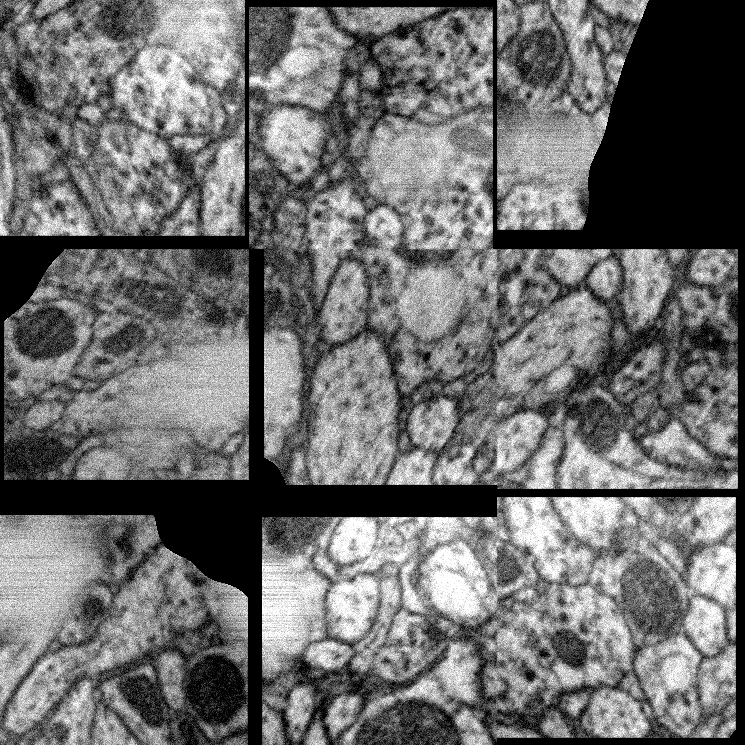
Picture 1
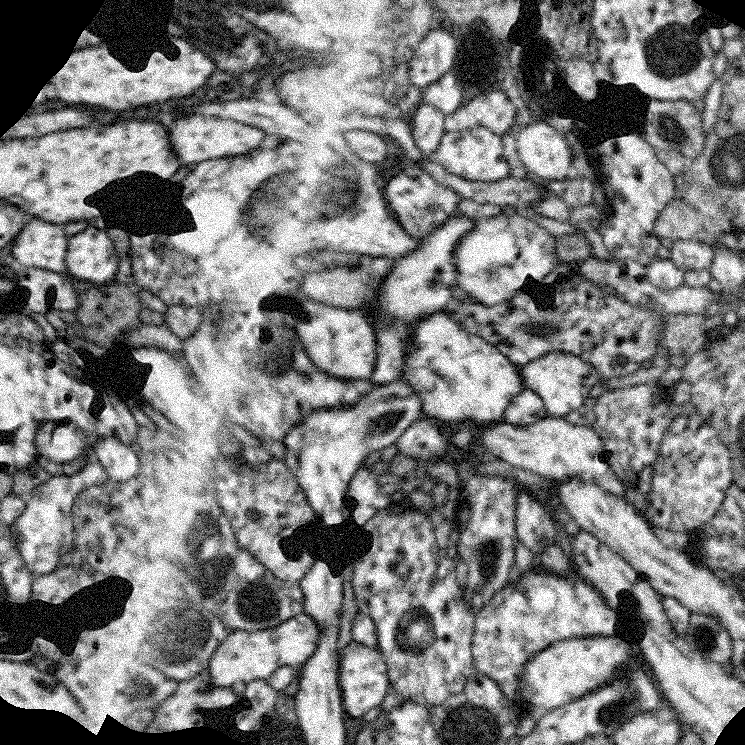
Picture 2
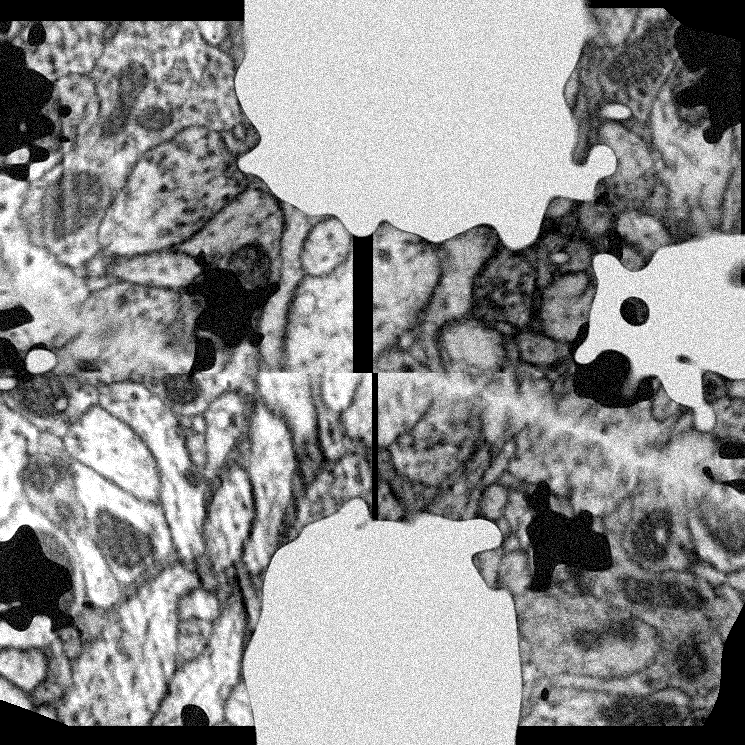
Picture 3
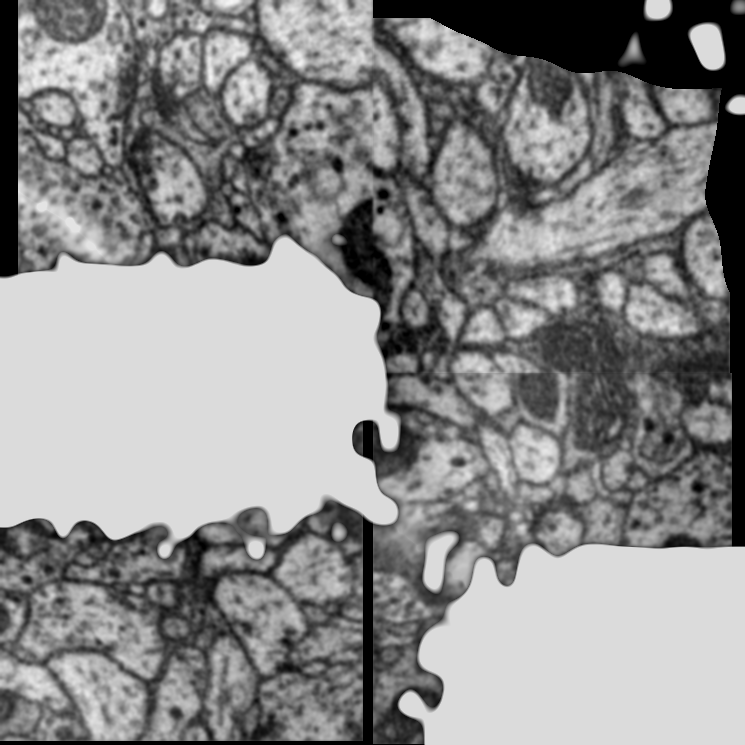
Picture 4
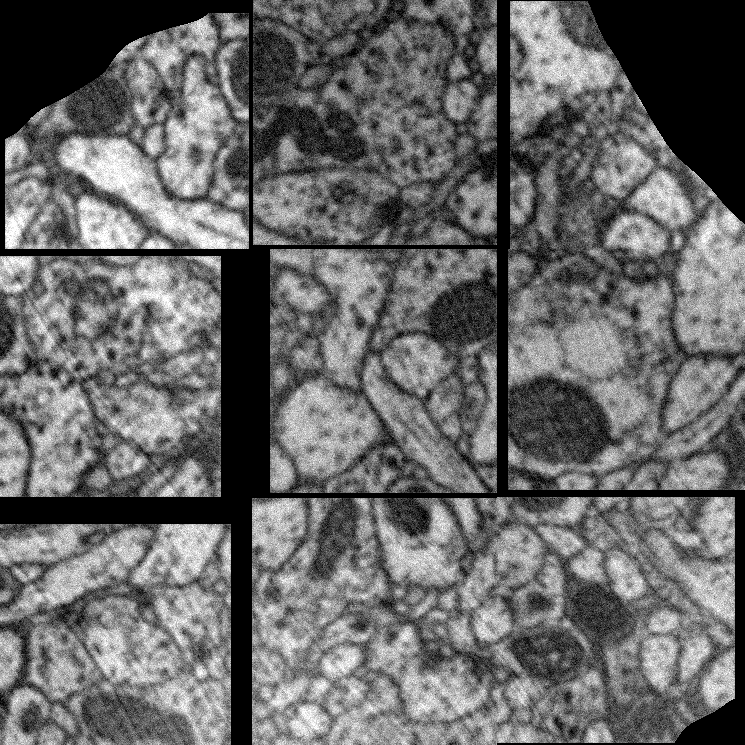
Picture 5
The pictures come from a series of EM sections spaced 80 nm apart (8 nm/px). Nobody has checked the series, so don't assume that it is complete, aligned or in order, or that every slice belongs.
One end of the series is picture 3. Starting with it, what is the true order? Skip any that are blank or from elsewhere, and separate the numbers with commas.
3, 1, 2, 5, 4

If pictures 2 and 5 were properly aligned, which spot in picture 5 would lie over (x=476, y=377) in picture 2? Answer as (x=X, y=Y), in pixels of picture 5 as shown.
(x=331, y=439)

